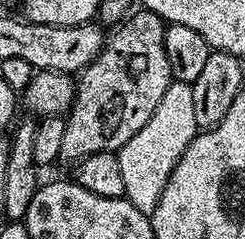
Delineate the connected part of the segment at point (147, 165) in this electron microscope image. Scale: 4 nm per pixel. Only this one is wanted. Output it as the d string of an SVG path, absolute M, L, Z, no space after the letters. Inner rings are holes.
M171 81L168 92L164 92L160 104L156 104L156 112L148 116L148 124L144 124L144 128L140 128L140 132L136 132L136 136L132 136L128 144L116 151L124 180L124 196L144 215L153 214L172 168L187 144L199 133L192 90L191 83Z

